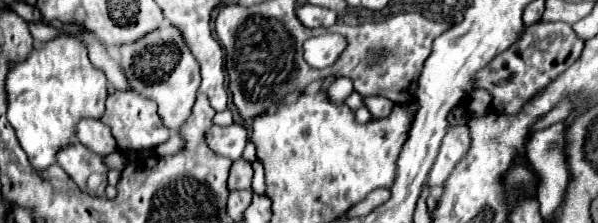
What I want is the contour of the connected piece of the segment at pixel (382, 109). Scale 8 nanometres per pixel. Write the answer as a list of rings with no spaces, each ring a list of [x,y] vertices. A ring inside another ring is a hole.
[[[373,97],[373,99],[365,99],[367,109],[371,111],[373,119],[385,119],[391,111],[393,111],[393,103],[389,99],[383,97]]]

